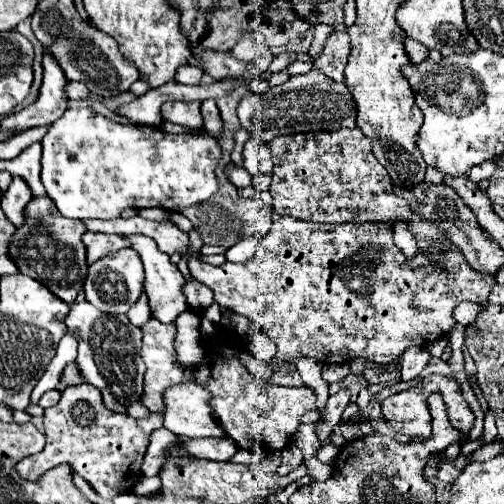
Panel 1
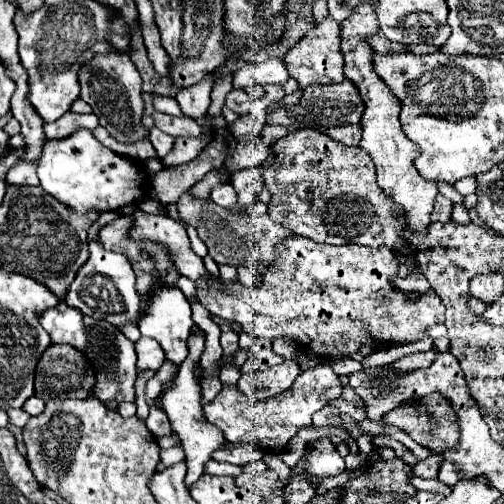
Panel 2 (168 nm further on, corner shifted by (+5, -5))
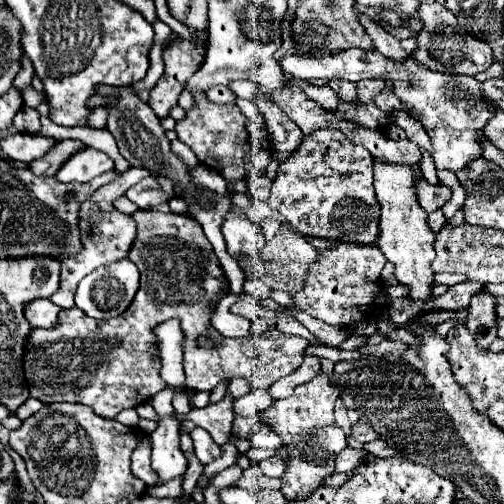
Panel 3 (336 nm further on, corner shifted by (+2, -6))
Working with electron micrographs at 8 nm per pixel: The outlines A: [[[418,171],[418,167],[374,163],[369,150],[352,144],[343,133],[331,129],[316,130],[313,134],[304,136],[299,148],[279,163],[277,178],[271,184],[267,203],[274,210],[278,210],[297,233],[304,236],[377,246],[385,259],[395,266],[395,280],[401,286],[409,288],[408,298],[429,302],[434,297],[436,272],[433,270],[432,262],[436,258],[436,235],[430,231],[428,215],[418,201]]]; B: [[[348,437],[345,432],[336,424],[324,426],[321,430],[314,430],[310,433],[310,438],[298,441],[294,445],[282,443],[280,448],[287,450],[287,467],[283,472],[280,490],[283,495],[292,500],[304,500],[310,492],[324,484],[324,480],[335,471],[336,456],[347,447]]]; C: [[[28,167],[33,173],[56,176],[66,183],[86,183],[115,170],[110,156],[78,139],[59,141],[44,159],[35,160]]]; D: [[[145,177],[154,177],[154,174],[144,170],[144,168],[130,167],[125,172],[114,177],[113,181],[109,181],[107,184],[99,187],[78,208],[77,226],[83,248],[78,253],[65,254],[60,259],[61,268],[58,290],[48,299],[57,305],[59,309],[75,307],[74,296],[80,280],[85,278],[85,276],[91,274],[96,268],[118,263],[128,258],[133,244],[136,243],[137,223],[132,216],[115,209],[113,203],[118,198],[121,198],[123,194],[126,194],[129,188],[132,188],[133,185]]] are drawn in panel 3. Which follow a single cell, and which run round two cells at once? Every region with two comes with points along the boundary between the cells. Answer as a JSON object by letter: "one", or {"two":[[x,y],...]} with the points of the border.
{"A":{"two":[[374,163],[373,186],[379,207],[377,234],[374,244]]},"B":"one","C":{"two":[[87,147],[74,153],[55,173],[56,175]]},"D":"one"}

